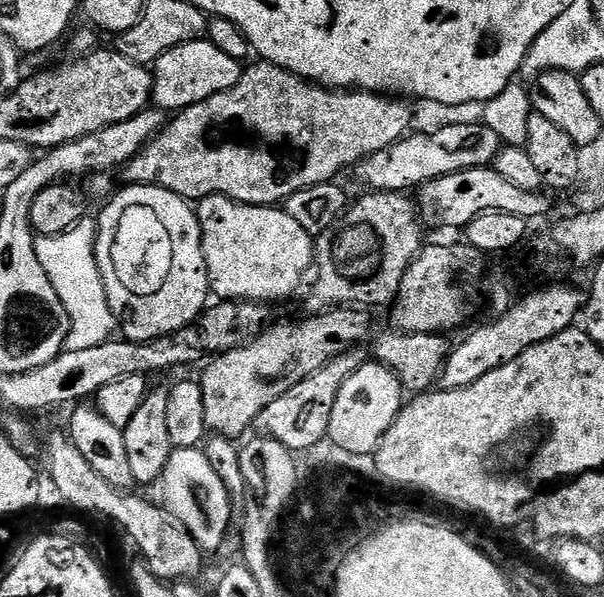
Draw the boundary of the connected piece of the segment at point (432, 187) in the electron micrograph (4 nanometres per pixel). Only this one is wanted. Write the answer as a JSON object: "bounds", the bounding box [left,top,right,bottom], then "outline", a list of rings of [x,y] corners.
{"bounds":[418,168,551,228],"outline":[[[494,168],[462,170],[444,178],[435,178],[432,182],[426,182],[425,185],[418,187],[418,194],[422,213],[426,217],[428,214],[435,222],[444,222],[447,226],[459,226],[459,228],[465,228],[476,216],[490,210],[509,212],[513,216],[521,216],[528,220],[539,218],[551,210],[551,202],[546,198],[548,197],[546,193],[516,188]]]}

